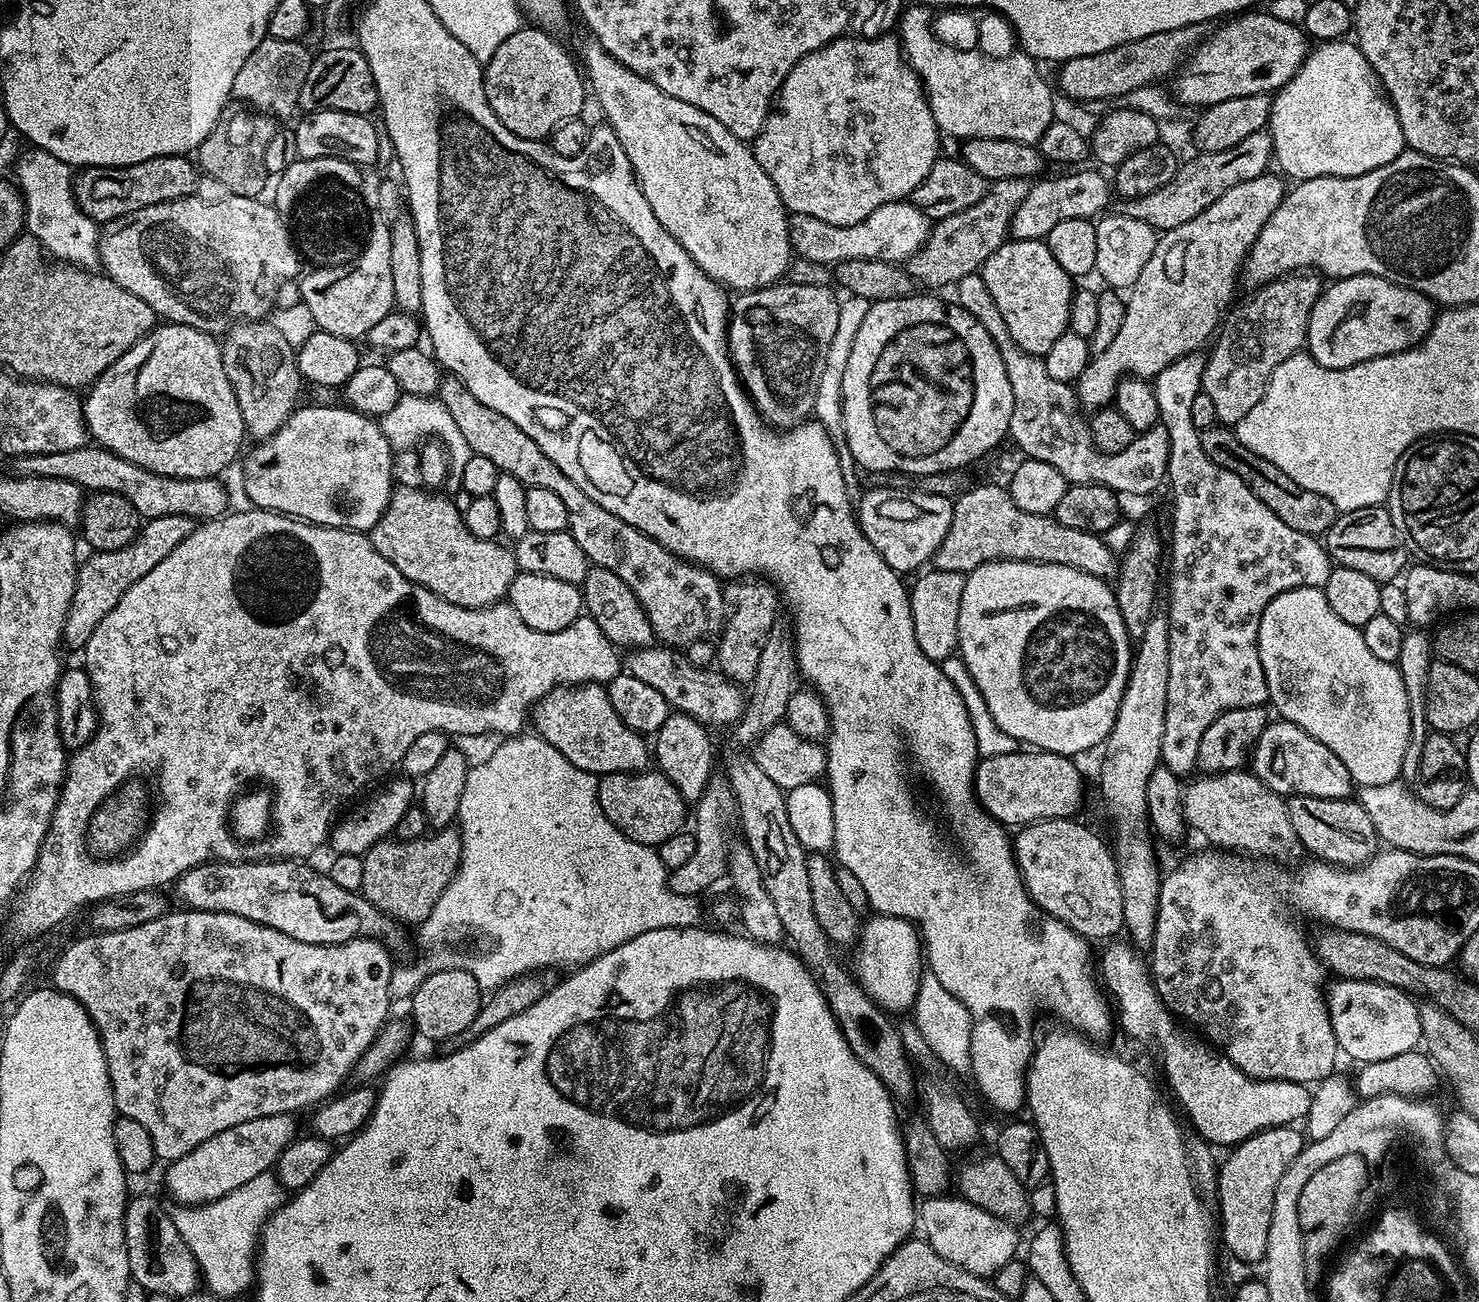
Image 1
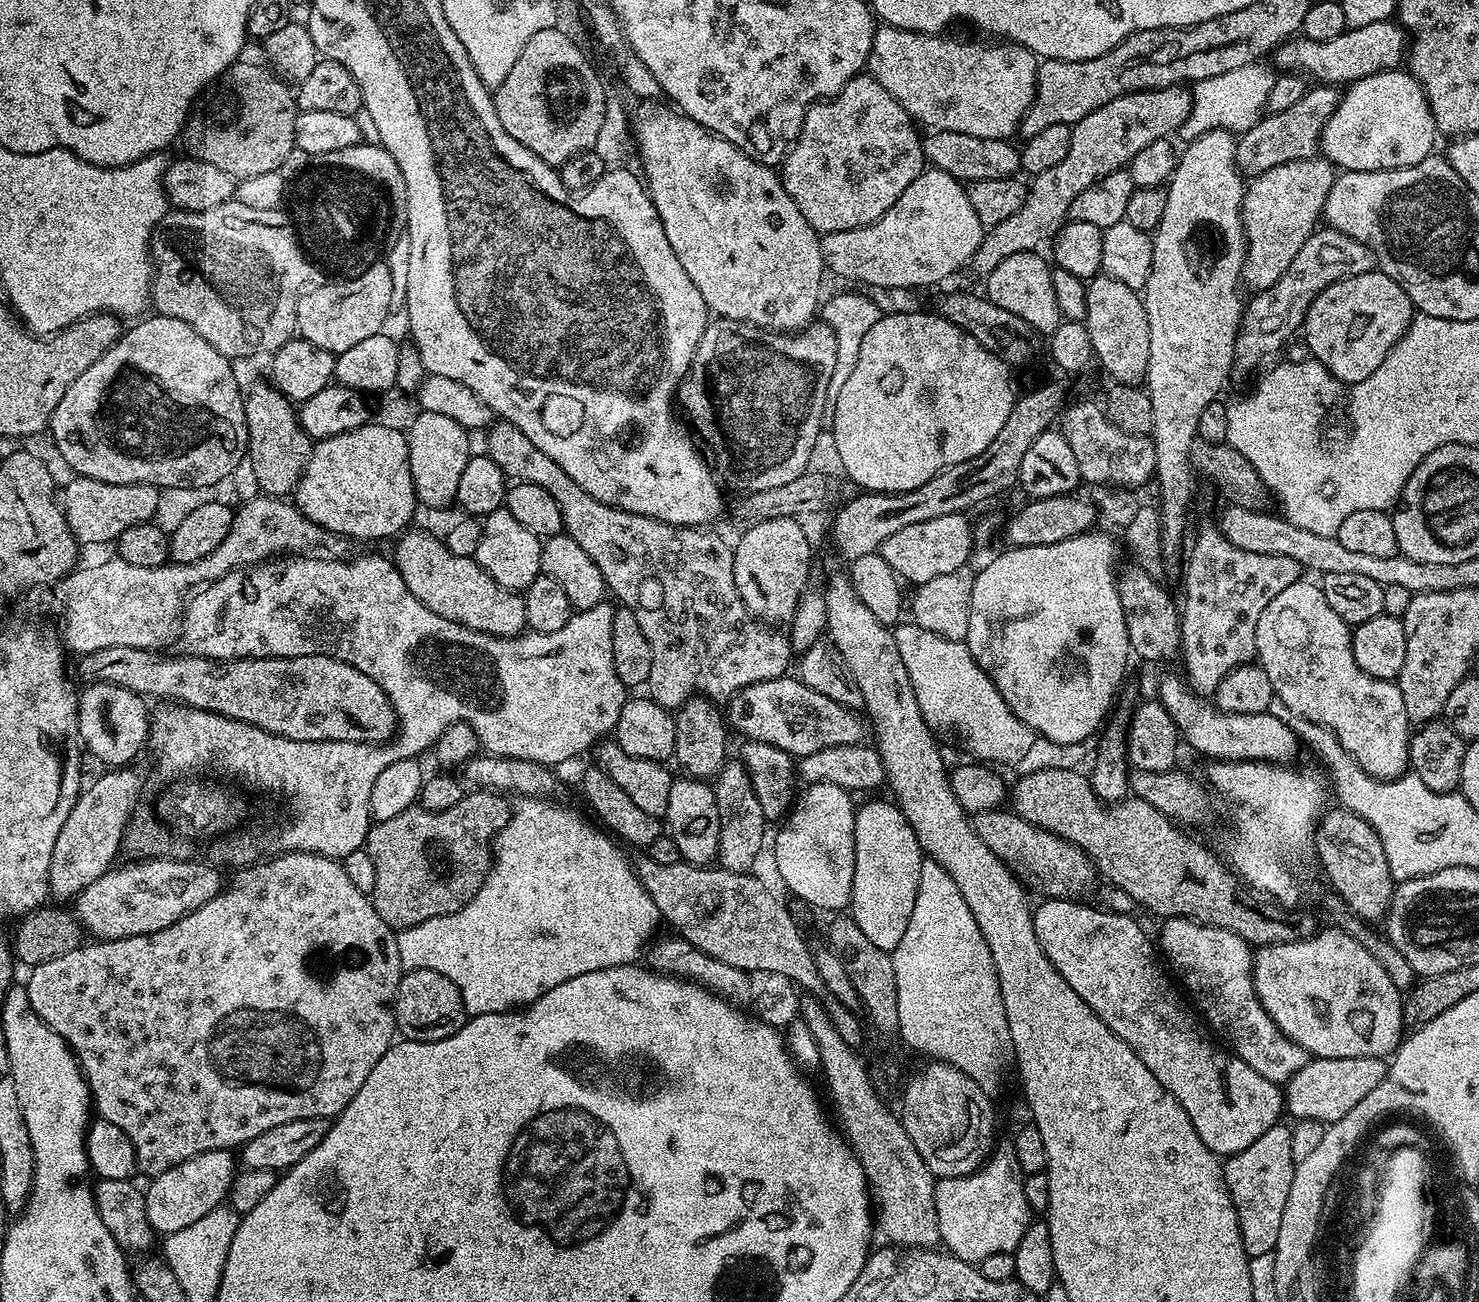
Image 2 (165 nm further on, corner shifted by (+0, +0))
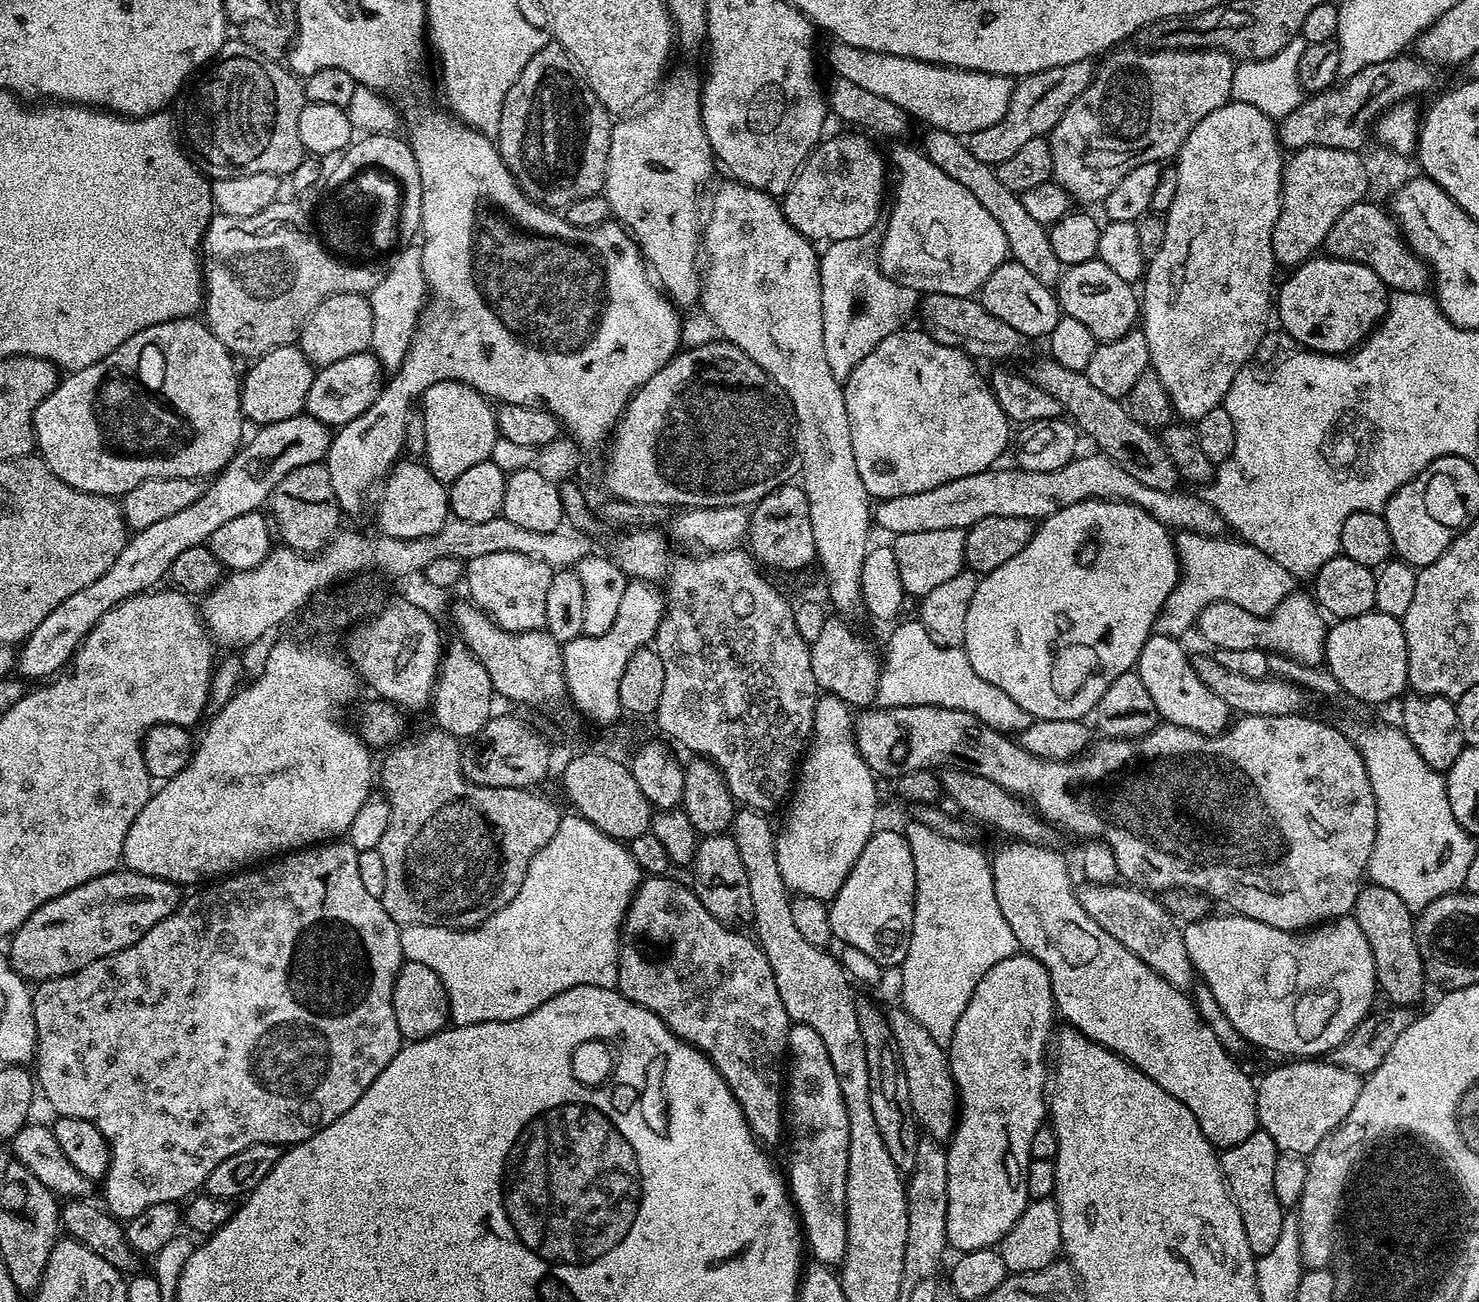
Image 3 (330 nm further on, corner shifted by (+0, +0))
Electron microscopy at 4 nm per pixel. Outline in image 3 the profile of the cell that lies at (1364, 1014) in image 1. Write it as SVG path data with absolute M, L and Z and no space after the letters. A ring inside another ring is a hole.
M1209 914L1202 920L1194 920L1183 925L1184 941L1186 942L1186 954L1190 954L1195 975L1214 994L1218 1006L1222 1006L1222 1014L1230 1018L1230 1026L1242 1034L1242 1038L1249 1045L1257 1044L1268 1052L1281 1052L1284 1058L1320 1058L1325 1054L1335 1053L1346 1037L1352 1033L1358 1022L1369 1019L1368 1011L1372 1003L1378 997L1378 985L1376 983L1376 971L1374 970L1374 954L1370 954L1370 942L1366 942L1366 934L1362 934L1362 926L1351 915L1341 916L1338 920L1329 920L1327 924L1319 925L1311 930L1299 932L1287 932L1278 930L1274 926L1266 926L1266 922L1258 922L1249 916L1239 914L1227 914L1228 916L1215 916Z

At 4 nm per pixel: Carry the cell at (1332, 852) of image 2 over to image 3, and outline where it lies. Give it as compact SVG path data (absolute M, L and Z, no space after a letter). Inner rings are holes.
M1371 882L1361 887L1356 905L1351 915L1362 926L1362 934L1366 934L1366 942L1370 942L1370 954L1374 954L1374 970L1379 991L1389 996L1396 1006L1416 1006L1424 996L1426 977L1422 958L1418 954L1416 941L1416 925L1414 912L1394 894L1394 890L1386 890L1386 886L1378 886Z

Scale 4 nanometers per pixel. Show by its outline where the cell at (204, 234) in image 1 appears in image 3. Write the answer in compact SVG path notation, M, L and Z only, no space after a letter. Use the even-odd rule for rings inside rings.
M273 206L253 216L225 216L223 214L216 214L213 215L212 220L208 224L208 229L204 231L204 242L202 245L204 306L202 316L208 325L208 329L218 338L218 342L222 342L222 346L226 346L228 351L237 357L248 356L247 358L255 358L257 356L265 356L267 352L275 348L281 348L287 344L296 344L300 339L300 333L304 330L304 323L306 323L312 311L322 301L334 294L358 294L359 296L371 294L378 279L378 272L375 272L372 268L368 268L372 266L365 266L360 262L345 262L343 259L337 258L313 233L312 237L306 229L299 228L296 224L291 224L288 221L287 210L280 207Z

